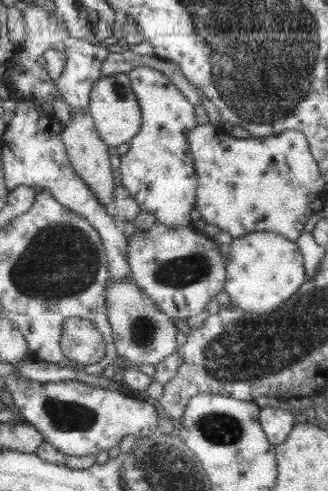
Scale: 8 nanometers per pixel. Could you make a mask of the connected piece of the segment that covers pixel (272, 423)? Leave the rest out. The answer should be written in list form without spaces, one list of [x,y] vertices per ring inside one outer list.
[[[263,407],[260,424],[267,433],[268,440],[274,445],[286,443],[300,420],[298,416],[281,407]]]

